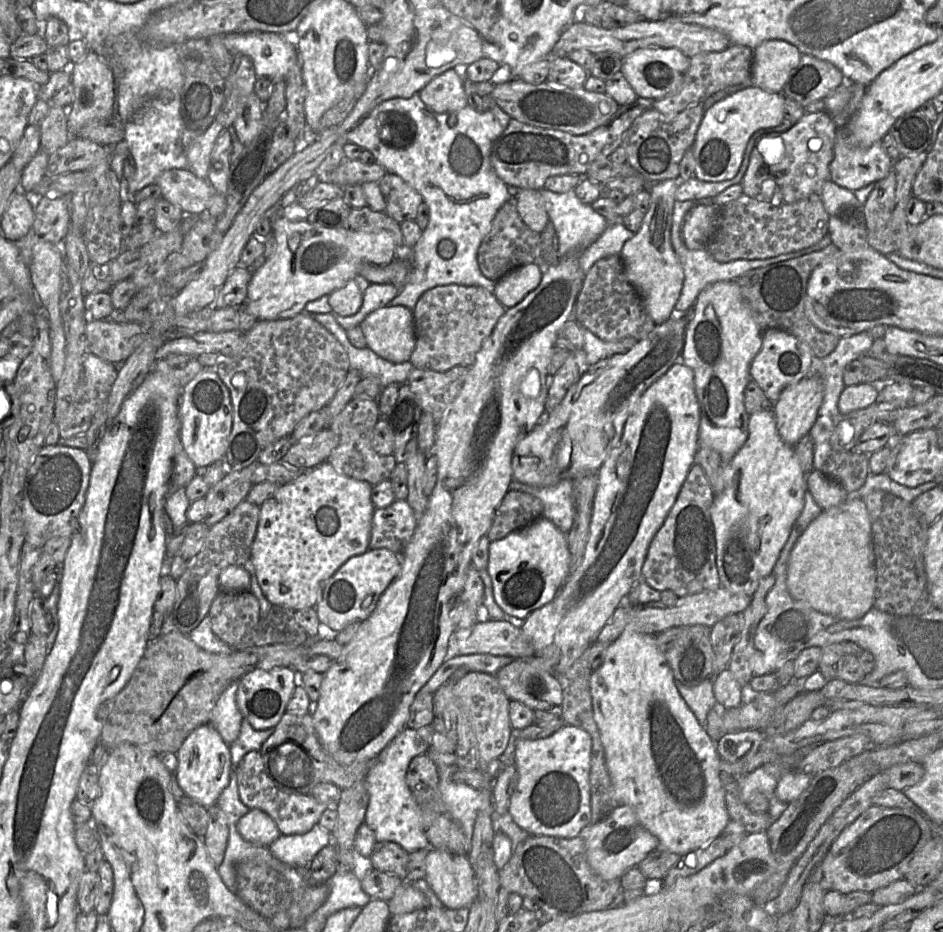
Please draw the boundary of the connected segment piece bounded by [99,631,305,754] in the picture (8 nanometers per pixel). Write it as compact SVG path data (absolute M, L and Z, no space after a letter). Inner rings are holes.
M179 631L160 635L148 643L131 678L107 706L99 742L107 750L132 744L155 754L176 754L194 729L209 723L218 698L231 683L255 669L292 668L304 647L277 644L222 655L201 649Z

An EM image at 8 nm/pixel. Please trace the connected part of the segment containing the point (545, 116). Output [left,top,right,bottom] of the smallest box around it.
[490,79,619,134]

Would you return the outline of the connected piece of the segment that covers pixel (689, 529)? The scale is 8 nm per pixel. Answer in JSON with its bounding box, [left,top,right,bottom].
[641,464,721,597]

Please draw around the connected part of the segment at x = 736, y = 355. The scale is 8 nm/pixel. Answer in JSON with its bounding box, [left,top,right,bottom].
[678,280,762,464]

